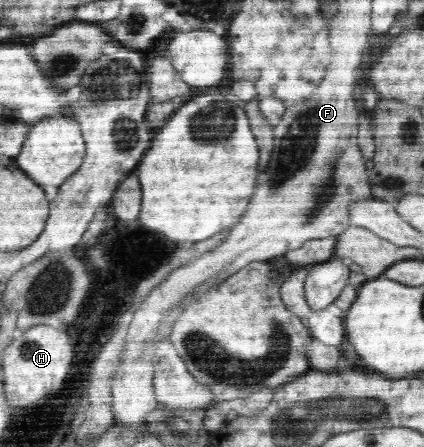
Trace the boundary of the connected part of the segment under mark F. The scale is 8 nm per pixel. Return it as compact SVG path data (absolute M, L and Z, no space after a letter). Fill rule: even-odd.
M337 17L331 21L329 39L333 55L325 79L311 99L289 107L275 127L273 157L268 161L267 169L257 177L257 193L253 195L247 213L231 227L229 237L219 247L171 270L137 305L126 331L120 364L113 376L113 426L137 429L146 423L145 415L149 411L159 408L153 395L153 365L157 362L153 345L170 338L177 317L186 308L185 299L191 297L201 283L214 279L220 284L253 262L285 256L309 240L341 235L351 225L349 207L355 201L373 199L365 159L357 145L360 114L353 97L357 71L369 47L369 29L371 27L357 25L341 27ZM343 35L355 39L341 39Z

